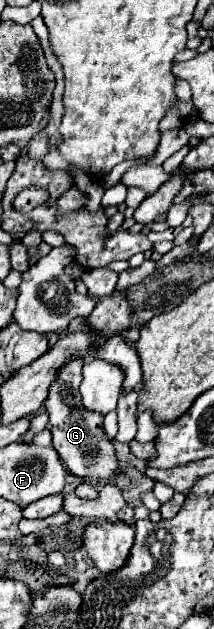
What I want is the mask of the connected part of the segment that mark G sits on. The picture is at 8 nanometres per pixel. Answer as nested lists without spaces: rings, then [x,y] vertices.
[[[71,358],[65,362],[65,366],[59,368],[59,374],[55,376],[55,382],[49,388],[49,396],[45,400],[45,408],[49,414],[49,428],[53,432],[53,448],[59,452],[59,456],[65,462],[65,468],[75,476],[97,476],[107,478],[119,470],[115,448],[111,440],[105,438],[101,422],[103,414],[89,412],[81,404],[79,396],[79,384],[81,384],[81,368],[83,358]]]

